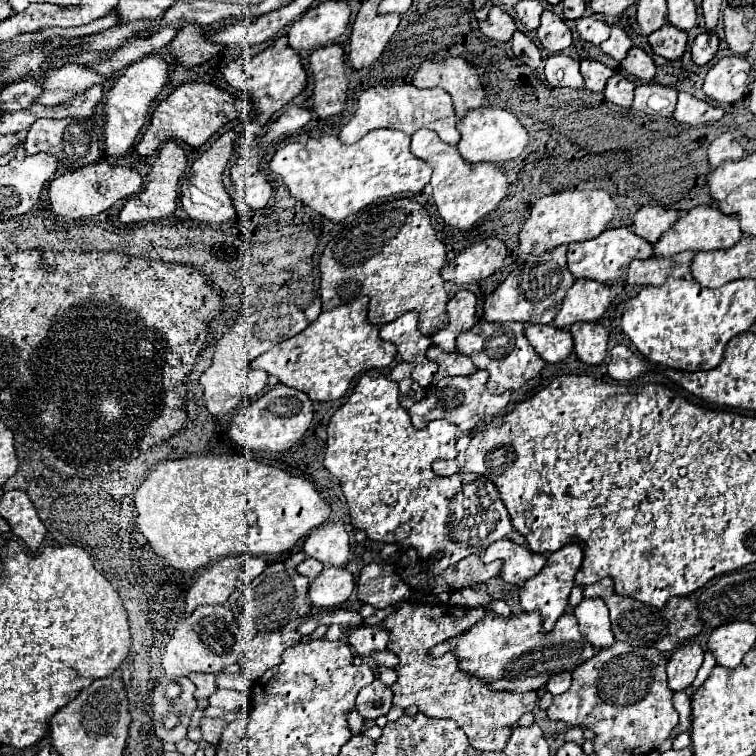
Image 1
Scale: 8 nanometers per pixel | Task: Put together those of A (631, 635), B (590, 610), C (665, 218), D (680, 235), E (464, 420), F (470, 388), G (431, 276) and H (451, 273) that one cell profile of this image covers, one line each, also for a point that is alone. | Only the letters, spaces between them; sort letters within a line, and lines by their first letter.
A
B
C
D
E F
G
H

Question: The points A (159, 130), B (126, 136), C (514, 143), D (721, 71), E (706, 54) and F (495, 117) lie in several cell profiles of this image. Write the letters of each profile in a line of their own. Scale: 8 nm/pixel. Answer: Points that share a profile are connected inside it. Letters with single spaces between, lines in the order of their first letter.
A
B
C F
D
E

